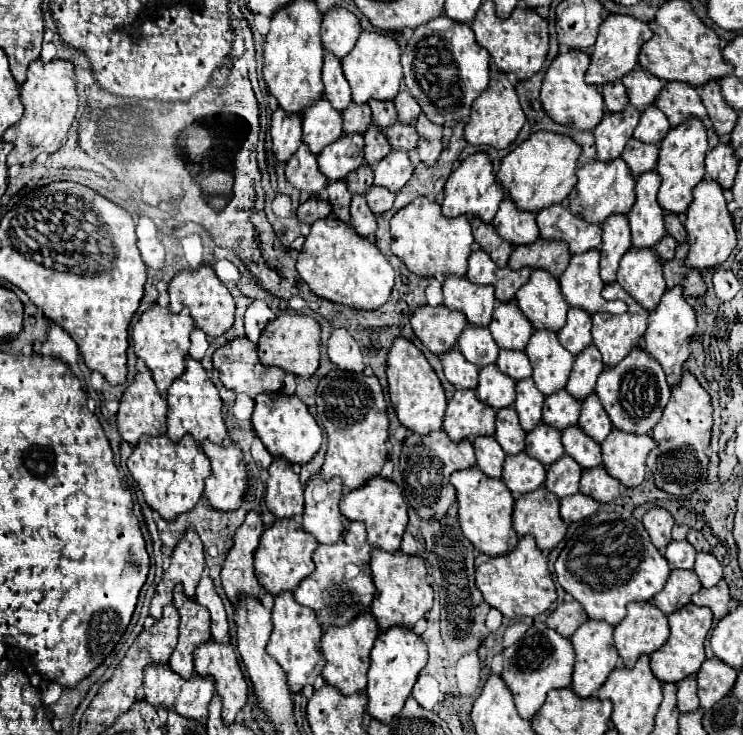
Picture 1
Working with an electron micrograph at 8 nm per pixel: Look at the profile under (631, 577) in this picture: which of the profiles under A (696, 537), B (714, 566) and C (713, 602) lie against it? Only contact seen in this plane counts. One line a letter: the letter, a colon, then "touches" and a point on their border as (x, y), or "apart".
A: apart
B: apart
C: apart

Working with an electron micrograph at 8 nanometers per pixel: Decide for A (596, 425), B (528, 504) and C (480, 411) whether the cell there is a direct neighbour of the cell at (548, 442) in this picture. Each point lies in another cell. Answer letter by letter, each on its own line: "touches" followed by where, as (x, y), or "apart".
A: apart
B: apart
C: apart

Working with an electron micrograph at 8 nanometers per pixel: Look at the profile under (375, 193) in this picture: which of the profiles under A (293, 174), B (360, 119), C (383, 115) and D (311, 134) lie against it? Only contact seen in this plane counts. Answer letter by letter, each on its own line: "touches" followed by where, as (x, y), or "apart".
A: apart
B: apart
C: apart
D: apart

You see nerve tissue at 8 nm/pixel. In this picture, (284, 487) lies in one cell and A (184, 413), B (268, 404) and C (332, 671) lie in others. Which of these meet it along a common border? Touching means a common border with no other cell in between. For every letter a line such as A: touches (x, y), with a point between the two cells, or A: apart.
A: apart
B: touches (284, 458)
C: apart

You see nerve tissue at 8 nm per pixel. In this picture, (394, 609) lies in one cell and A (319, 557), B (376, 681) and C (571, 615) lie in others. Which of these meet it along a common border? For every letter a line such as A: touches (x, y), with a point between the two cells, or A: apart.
A: touches (372, 579)
B: touches (396, 625)
C: apart

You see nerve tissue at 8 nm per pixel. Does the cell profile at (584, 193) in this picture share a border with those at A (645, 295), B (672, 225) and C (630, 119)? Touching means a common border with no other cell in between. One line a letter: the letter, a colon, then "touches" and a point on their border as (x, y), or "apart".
A: apart
B: apart
C: touches (607, 160)

